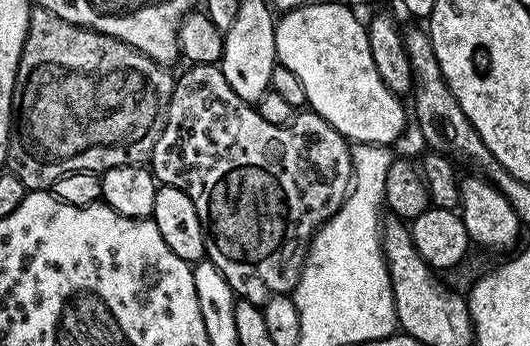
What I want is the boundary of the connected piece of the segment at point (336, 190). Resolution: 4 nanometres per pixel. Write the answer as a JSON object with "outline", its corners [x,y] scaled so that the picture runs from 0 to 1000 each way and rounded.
{"outline":[[[411,188],[351,194],[355,202],[342,211],[330,228],[326,277],[315,315],[311,370],[296,405],[281,460],[281,488],[292,506],[294,529],[342,543],[357,578],[364,578],[364,601],[372,601],[372,624],[383,650],[383,671],[391,682],[389,743],[425,798],[425,809],[436,824],[436,841],[460,873],[475,873],[479,884],[494,884],[525,850],[547,853],[564,818],[564,792],[572,783],[572,749],[579,740],[579,714],[585,711],[596,671],[617,645],[625,627],[643,601],[643,590],[655,572],[655,555],[662,543],[666,506],[662,500],[662,422],[657,402],[636,384],[606,332],[579,312],[558,327],[540,364],[508,358],[489,332],[487,315],[475,298],[455,289],[440,254],[432,254],[432,231],[425,231],[419,199]]]}

